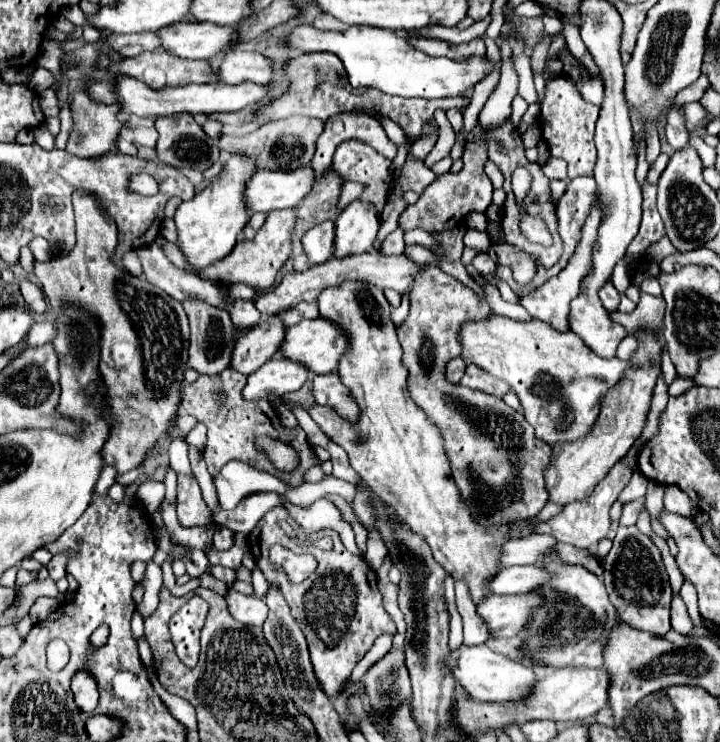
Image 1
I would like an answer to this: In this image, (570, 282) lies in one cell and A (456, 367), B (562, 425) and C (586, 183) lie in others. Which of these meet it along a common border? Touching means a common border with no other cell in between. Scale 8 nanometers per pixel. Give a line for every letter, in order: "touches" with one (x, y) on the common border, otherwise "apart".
A: apart
B: touches (550, 325)
C: touches (572, 253)

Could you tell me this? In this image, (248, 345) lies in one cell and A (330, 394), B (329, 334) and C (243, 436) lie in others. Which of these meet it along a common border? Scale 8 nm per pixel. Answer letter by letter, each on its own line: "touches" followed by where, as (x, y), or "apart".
A: apart
B: touches (283, 341)
C: touches (238, 371)

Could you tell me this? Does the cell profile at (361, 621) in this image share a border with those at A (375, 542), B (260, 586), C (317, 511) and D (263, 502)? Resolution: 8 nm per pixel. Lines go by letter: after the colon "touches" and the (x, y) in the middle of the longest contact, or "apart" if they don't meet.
A: touches (369, 565)
B: touches (263, 575)
C: touches (343, 544)
D: touches (263, 514)

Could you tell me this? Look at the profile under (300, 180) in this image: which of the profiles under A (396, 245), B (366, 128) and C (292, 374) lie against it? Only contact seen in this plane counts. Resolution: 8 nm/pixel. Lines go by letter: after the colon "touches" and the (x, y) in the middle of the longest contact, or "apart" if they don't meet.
A: apart
B: touches (314, 170)
C: apart

